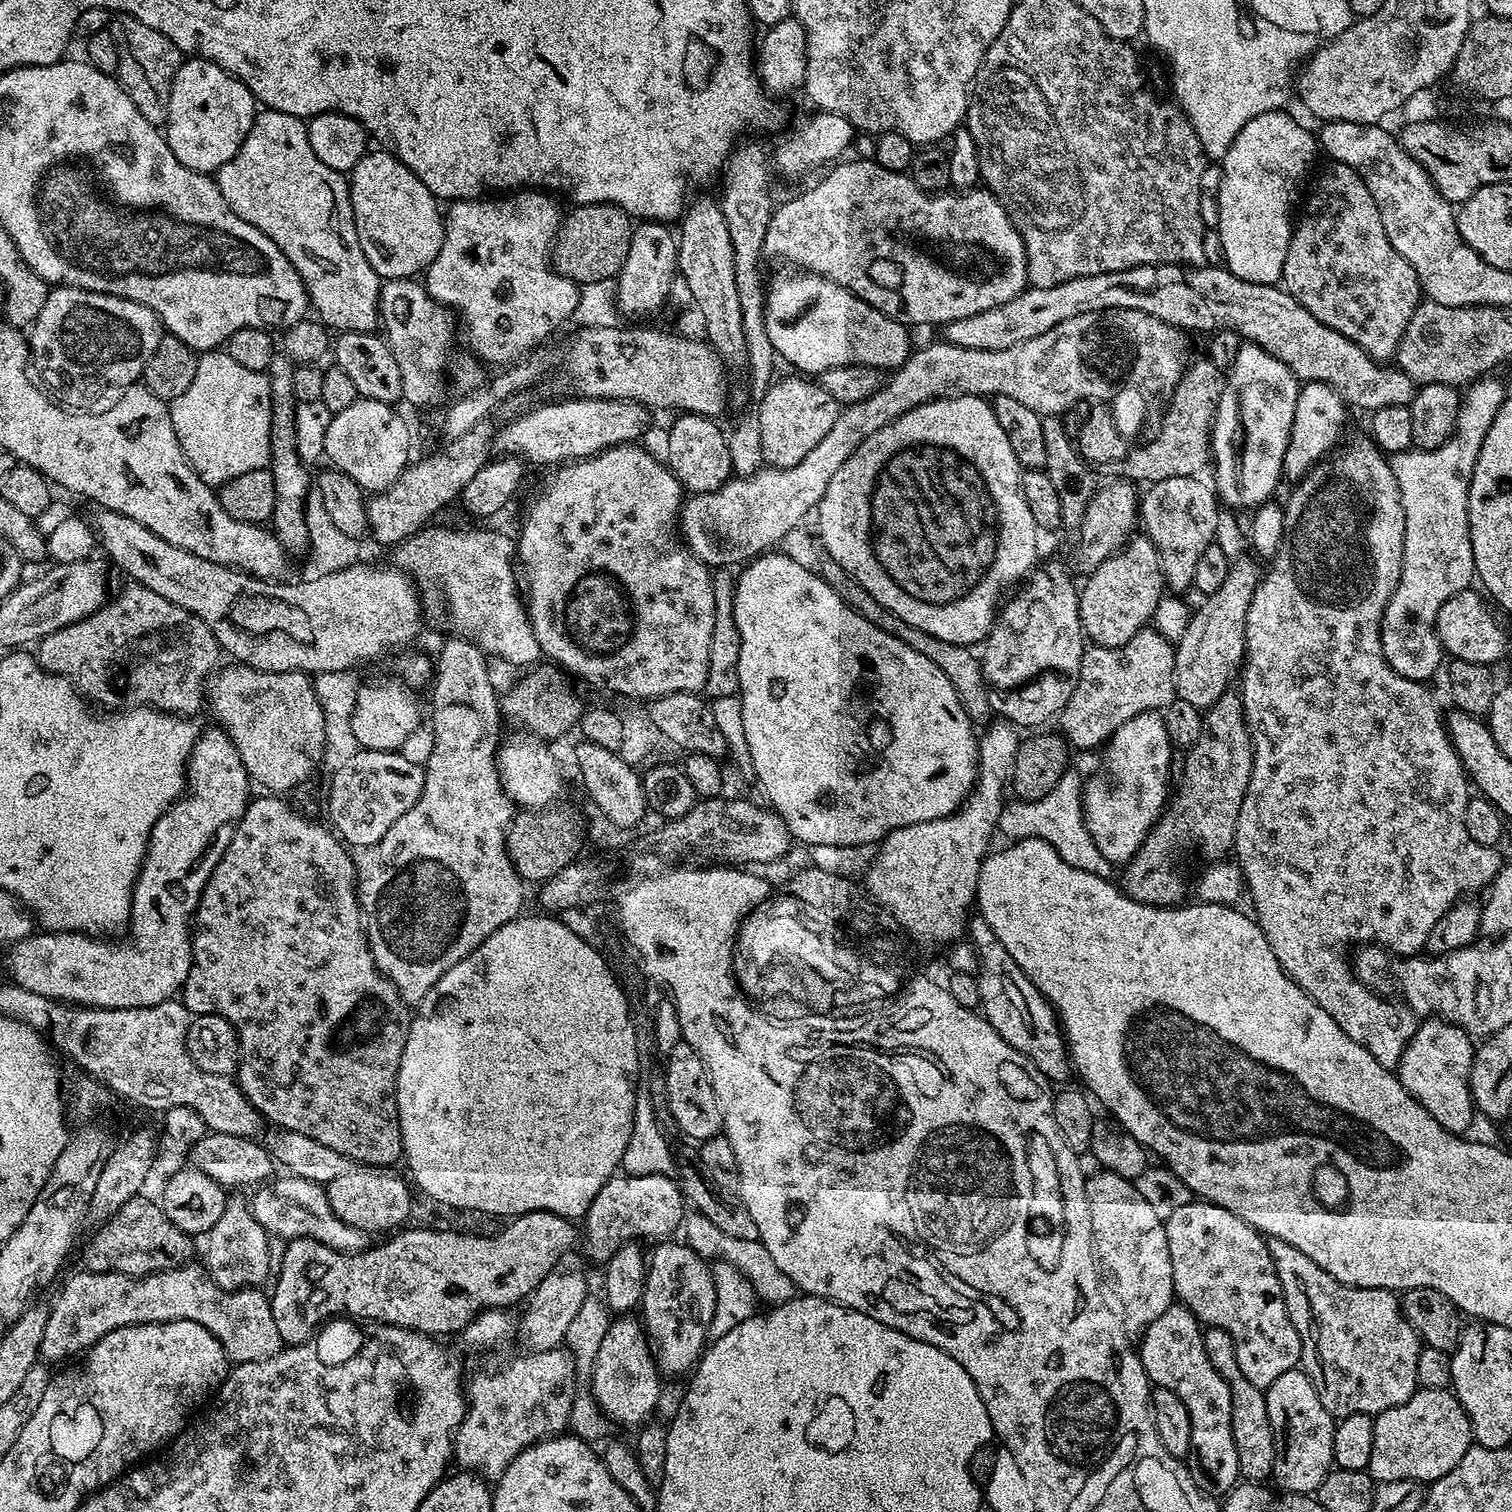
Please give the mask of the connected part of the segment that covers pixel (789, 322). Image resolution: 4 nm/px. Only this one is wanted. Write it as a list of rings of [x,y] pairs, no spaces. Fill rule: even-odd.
[[[803,270],[793,273],[793,276],[774,277],[772,285],[767,285],[764,298],[766,334],[770,334],[770,342],[783,363],[785,360],[786,363],[793,364],[796,367],[793,369],[800,374],[819,374],[834,366],[851,364],[868,364],[871,368],[895,370],[906,362],[914,345],[905,325],[882,314],[877,308],[855,296],[849,288],[842,287],[830,278]]]

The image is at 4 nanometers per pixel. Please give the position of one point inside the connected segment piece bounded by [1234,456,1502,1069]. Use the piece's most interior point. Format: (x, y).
(1353, 831)

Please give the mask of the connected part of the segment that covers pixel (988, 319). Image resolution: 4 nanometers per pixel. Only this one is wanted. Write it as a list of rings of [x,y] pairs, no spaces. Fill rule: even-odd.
[[[1147,264],[1134,266],[1130,270],[1114,270],[1106,274],[1092,274],[1086,278],[1072,278],[1049,288],[1029,286],[1014,298],[1010,298],[1010,302],[1002,302],[1002,306],[994,306],[990,310],[982,310],[966,318],[951,320],[950,323],[943,325],[943,339],[954,346],[970,350],[1010,350],[1010,346],[1018,346],[1018,342],[1030,342],[1030,338],[1038,338],[1038,334],[1046,334],[1046,330],[1054,330],[1054,326],[1070,318],[1078,318],[1078,314],[1094,314],[1115,308],[1142,310],[1189,333],[1213,334],[1222,328],[1236,331],[1241,341],[1256,344],[1274,358],[1278,358],[1278,362],[1286,365],[1296,375],[1297,380],[1322,382],[1330,386],[1340,395],[1341,400],[1353,409],[1365,408],[1365,413],[1371,414],[1382,406],[1411,405],[1412,399],[1416,397],[1417,385],[1413,384],[1409,376],[1395,366],[1385,366],[1381,361],[1370,358],[1360,346],[1350,342],[1336,330],[1330,330],[1330,326],[1318,322],[1318,318],[1314,318],[1314,314],[1310,314],[1310,310],[1306,310],[1306,306],[1299,304],[1289,292],[1284,291],[1283,287],[1246,282],[1234,275],[1226,266],[1208,267]]]

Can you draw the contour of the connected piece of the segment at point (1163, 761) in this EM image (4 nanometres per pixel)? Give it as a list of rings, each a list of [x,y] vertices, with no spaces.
[[[1160,712],[1138,714],[1130,718],[1130,722],[1122,722],[1106,742],[1103,752],[1108,780],[1083,781],[1086,830],[1090,830],[1094,846],[1102,850],[1102,858],[1114,866],[1123,866],[1136,855],[1169,803],[1168,771],[1172,768],[1172,744],[1174,738],[1166,730]]]

